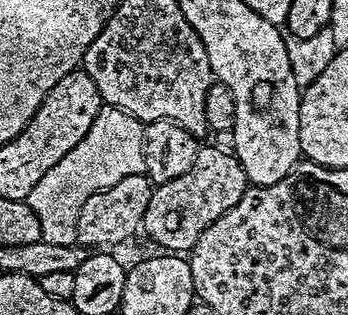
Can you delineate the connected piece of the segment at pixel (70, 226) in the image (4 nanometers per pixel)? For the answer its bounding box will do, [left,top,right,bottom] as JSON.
[27,119,143,245]

